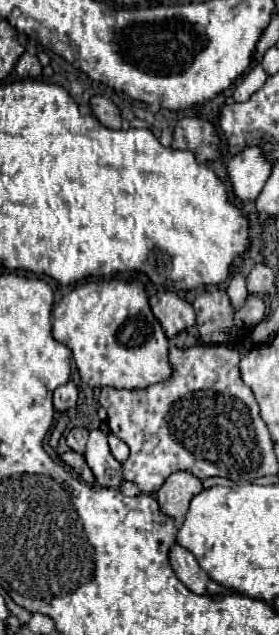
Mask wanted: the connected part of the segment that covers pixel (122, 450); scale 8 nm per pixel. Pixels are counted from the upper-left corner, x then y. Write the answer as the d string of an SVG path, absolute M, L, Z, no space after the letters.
M113 433L109 435L109 447L111 447L113 457L115 457L119 463L125 463L125 461L127 461L127 457L129 457L129 447L127 447L119 437L115 437Z

